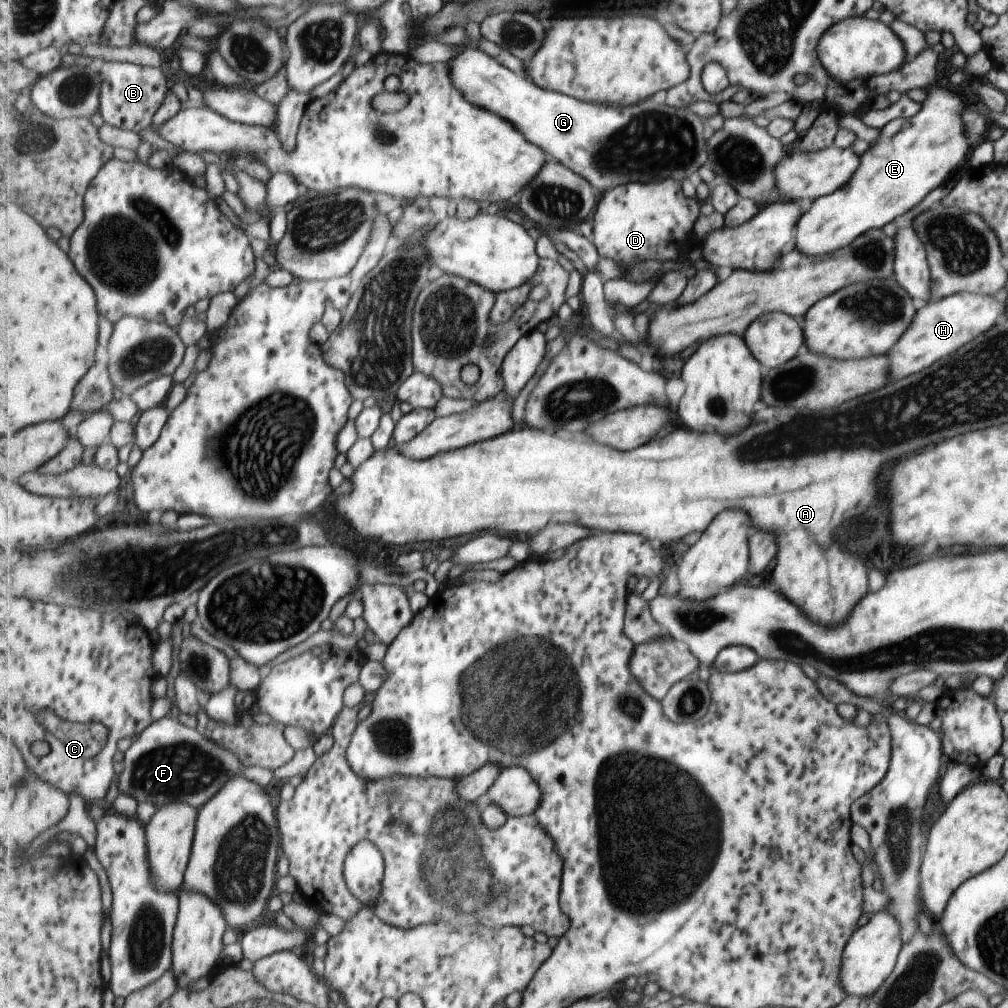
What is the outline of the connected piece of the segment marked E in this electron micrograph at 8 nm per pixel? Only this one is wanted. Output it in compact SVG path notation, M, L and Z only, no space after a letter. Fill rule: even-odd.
M930 48L925 49L912 59L907 60L903 66L885 75L875 75L866 80L865 87L877 92L886 90L891 85L897 91L907 91L911 88L921 88L925 90L925 100L921 102L921 108L917 114L905 119L893 119L878 129L878 137L868 144L867 150L859 156L859 166L853 174L853 178L838 188L831 191L831 194L823 195L821 199L815 199L809 209L801 214L796 223L796 236L794 246L798 252L808 257L818 258L838 248L847 247L859 235L863 235L871 229L881 229L884 224L891 222L893 218L901 216L909 208L913 208L917 202L921 202L933 188L943 184L948 180L949 174L955 172L957 168L965 166L965 156L969 150L963 122L961 122L961 112L965 108L963 100L941 88L937 79L935 80L935 60L936 53Z

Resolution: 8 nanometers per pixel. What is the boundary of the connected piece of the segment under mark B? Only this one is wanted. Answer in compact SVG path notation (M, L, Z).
M105 61L98 67L102 79L100 114L104 123L136 133L152 126L157 109L162 107L169 94L168 72L163 72L161 68L117 61Z

